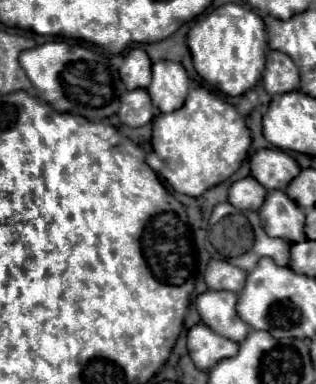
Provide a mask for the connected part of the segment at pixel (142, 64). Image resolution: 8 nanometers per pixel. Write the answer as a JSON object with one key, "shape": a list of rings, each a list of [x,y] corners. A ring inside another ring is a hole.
{"shape":[[[141,48],[129,50],[123,58],[123,64],[119,66],[119,76],[127,90],[147,88],[151,82],[151,60],[147,52]]]}

